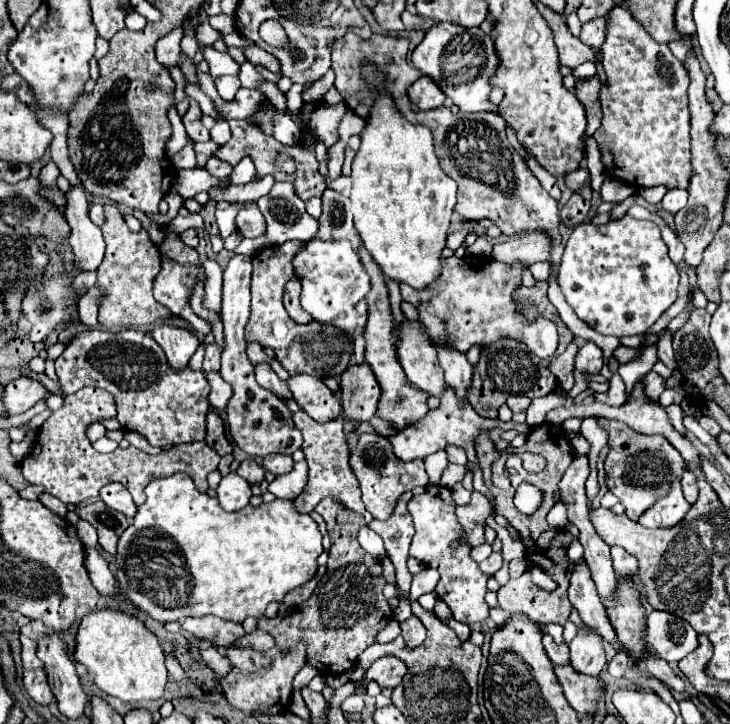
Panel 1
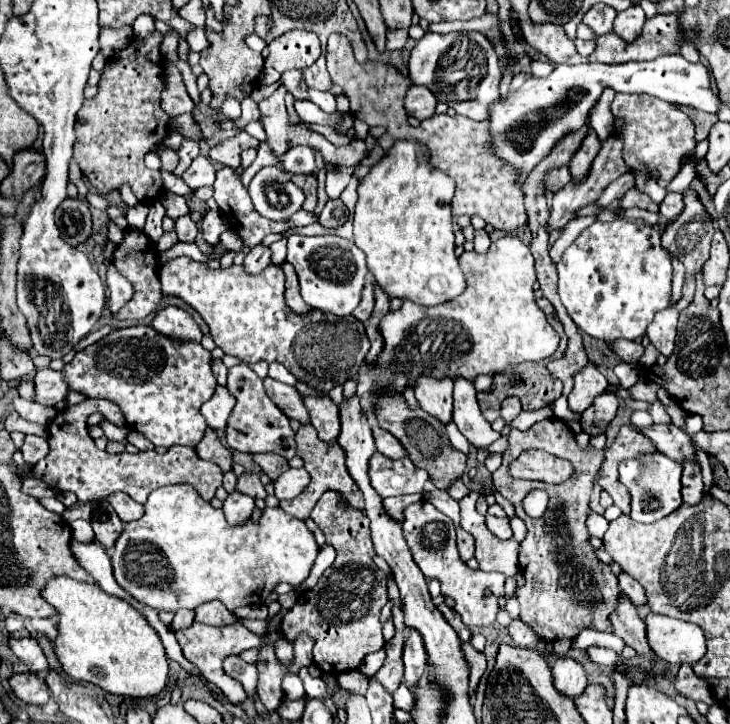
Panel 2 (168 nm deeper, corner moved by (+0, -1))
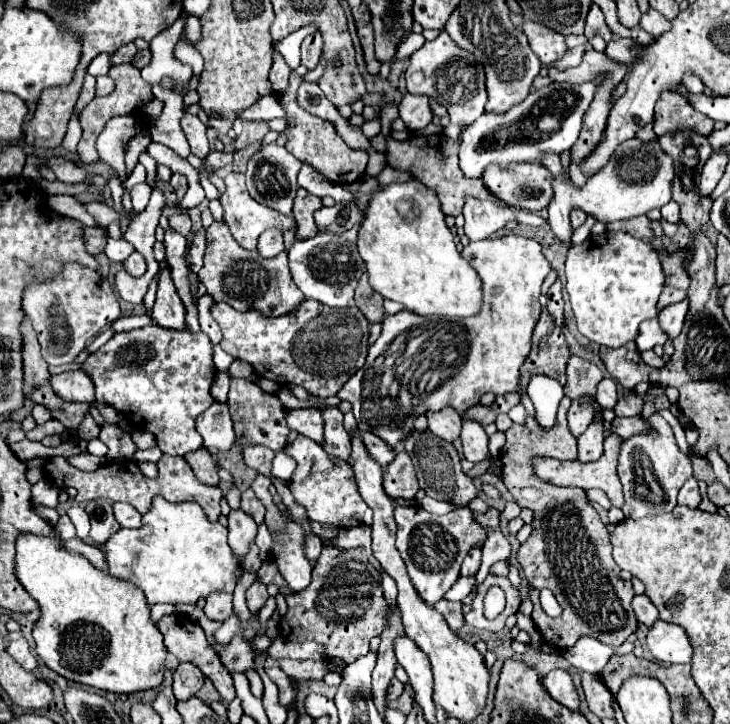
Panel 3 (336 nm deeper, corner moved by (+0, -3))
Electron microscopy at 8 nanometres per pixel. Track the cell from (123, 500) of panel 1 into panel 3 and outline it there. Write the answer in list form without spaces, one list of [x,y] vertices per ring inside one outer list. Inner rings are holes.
[[[123,501],[113,503],[113,511],[121,527],[141,527],[141,513],[129,503],[123,503]]]

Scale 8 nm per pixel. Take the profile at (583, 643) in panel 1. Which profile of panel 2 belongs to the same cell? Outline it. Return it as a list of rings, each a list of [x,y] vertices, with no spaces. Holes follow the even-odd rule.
[[[573,659],[557,661],[553,665],[551,673],[553,673],[555,689],[559,693],[563,693],[565,697],[569,697],[569,699],[579,697],[585,691],[585,687],[587,687],[587,677],[585,677],[583,667],[577,661],[573,661]]]

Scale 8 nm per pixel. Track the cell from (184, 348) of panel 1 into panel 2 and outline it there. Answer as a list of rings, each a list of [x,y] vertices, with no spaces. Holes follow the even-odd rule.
[[[167,305],[165,309],[161,309],[151,325],[167,335],[167,337],[173,337],[173,339],[195,339],[195,341],[201,341],[201,329],[199,325],[193,321],[193,317],[181,309],[181,307],[175,307],[175,305]]]

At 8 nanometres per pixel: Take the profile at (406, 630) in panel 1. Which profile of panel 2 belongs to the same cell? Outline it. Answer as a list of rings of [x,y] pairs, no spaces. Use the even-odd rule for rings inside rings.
[[[413,629],[409,631],[409,637],[405,641],[403,661],[405,661],[405,685],[409,689],[415,689],[415,685],[419,683],[427,669],[427,653],[423,653],[423,641],[419,633],[415,633]]]

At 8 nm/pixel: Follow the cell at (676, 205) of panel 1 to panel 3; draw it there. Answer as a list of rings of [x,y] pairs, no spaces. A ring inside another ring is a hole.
[[[669,201],[663,209],[661,209],[661,215],[665,221],[669,223],[677,223],[679,221],[679,205],[675,201]]]

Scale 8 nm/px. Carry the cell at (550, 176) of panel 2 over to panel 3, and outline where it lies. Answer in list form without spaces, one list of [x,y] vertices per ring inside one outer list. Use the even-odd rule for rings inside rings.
[[[511,163],[507,169],[491,165],[483,171],[485,185],[505,205],[541,211],[553,195],[551,173],[539,163]]]

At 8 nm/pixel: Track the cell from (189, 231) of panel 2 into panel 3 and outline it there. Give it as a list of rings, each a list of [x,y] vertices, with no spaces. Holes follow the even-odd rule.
[[[171,215],[169,223],[171,223],[171,229],[175,229],[177,233],[181,233],[185,237],[191,235],[191,219],[189,219],[189,215]]]

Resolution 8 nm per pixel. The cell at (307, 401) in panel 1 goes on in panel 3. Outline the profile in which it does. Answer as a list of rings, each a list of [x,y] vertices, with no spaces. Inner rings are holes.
[[[329,405],[325,409],[321,409],[323,421],[325,421],[325,439],[323,439],[323,449],[339,459],[349,459],[351,453],[351,441],[349,441],[349,433],[343,427],[343,413]]]

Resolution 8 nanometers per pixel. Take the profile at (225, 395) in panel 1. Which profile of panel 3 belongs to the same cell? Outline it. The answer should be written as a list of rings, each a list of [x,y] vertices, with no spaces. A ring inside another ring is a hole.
[[[215,401],[207,411],[197,417],[197,431],[203,437],[203,445],[211,451],[229,449],[235,443],[233,421],[229,417],[227,403]]]

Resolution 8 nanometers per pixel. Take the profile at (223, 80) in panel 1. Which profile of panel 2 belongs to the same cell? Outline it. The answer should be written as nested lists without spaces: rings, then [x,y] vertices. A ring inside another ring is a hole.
[[[231,97],[225,99],[225,103],[221,107],[221,115],[227,117],[227,119],[231,119],[231,121],[239,119],[241,117],[241,103],[237,99],[231,99]]]

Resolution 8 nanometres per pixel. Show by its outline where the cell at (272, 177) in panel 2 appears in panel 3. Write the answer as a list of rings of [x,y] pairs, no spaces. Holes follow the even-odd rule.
[[[269,143],[269,145],[263,145],[247,163],[247,191],[249,195],[283,213],[283,215],[291,215],[293,213],[293,201],[295,201],[295,195],[297,195],[297,173],[301,169],[301,161],[297,161],[285,147],[279,147],[275,143]]]

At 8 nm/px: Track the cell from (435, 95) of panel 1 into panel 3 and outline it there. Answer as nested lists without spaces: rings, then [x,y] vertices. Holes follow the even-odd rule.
[[[407,93],[401,99],[401,103],[399,103],[399,117],[405,121],[409,131],[425,129],[431,123],[431,119],[433,119],[433,111],[431,111],[429,99],[425,95]]]

